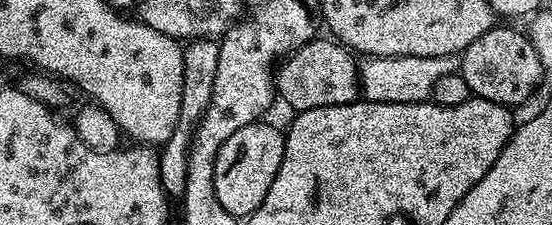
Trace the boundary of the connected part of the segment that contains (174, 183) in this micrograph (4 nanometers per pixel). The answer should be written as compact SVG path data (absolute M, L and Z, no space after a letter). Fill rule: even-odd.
M191 39L182 50L182 65L184 66L184 86L180 90L180 118L174 128L172 138L161 145L158 165L162 188L167 197L181 197L187 178L187 150L190 137L194 135L194 127L200 122L208 102L212 98L212 82L216 82L216 62L218 61L218 46L213 39Z

